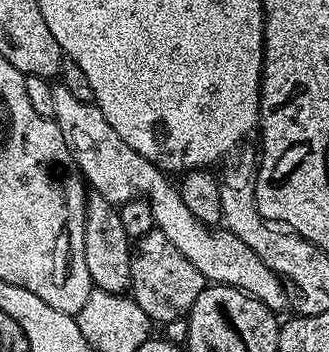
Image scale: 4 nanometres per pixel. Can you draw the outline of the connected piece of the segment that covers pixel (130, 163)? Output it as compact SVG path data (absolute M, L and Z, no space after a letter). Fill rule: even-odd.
M61 84L54 86L52 100L56 104L54 122L60 128L74 157L74 165L90 190L100 192L104 200L119 208L126 202L146 201L152 210L157 230L164 232L164 236L168 236L168 240L172 240L172 244L176 244L176 248L180 248L180 252L184 252L184 256L196 264L207 283L243 290L260 300L268 309L282 312L286 306L287 283L264 264L256 252L244 244L244 240L225 228L206 226L196 220L196 216L188 212L184 196L180 196L177 185L166 179L169 177L159 166L144 160L136 148L128 148L128 144L120 140L116 128L108 124L97 104L76 100L76 96L72 96L72 92L68 92L68 88Z

